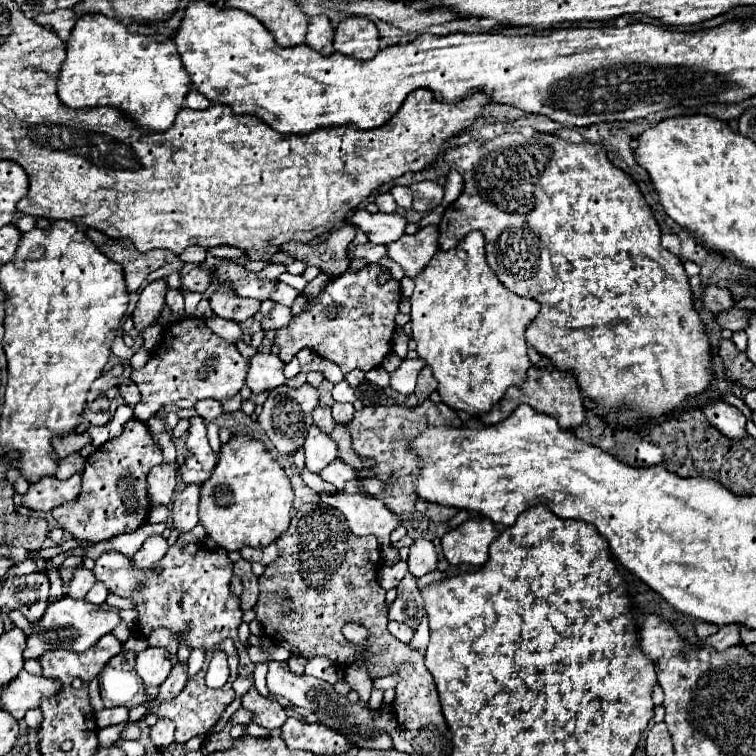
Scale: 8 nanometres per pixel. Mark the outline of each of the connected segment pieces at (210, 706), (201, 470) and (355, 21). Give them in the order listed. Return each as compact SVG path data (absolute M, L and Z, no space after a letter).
M207 664L199 670L199 674L191 682L187 682L187 686L181 690L181 694L175 696L173 700L163 702L159 706L153 704L153 702L149 702L149 712L151 714L155 714L157 718L171 718L175 722L175 726L177 726L177 730L175 730L175 742L181 742L183 744L189 738L193 738L193 736L197 736L201 732L207 732L219 720L219 716L223 714L225 706L231 704L231 700L235 696L231 684L237 678L237 674L235 674L237 666L233 666L233 676L229 678L229 682L223 688L219 688L219 690L213 690L213 688L207 688L205 686L205 670L207 670Z
M193 418L191 420L191 428L189 428L189 438L187 438L187 452L185 452L185 462L179 468L183 482L185 484L203 484L217 462L215 452L211 450L209 442L207 442L207 430L203 424L203 418Z
M349 16L337 26L333 46L345 56L371 60L379 52L379 34L371 20Z

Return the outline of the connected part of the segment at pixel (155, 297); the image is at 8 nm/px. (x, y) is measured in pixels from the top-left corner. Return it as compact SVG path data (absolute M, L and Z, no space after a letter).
M163 278L153 280L143 288L131 316L135 329L143 330L157 320L161 308L165 306L165 292L167 292L167 282Z

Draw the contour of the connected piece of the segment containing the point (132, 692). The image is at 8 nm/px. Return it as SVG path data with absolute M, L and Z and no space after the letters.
M119 652L101 670L99 688L105 708L133 708L135 704L145 700L145 686L139 680L139 674L135 674L133 664L135 656L131 652Z

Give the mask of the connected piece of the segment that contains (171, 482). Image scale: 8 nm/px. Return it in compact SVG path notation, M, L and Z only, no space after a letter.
M159 464L147 474L147 484L149 484L149 500L151 506L163 504L167 506L171 502L173 490L175 490L175 472L177 464Z

